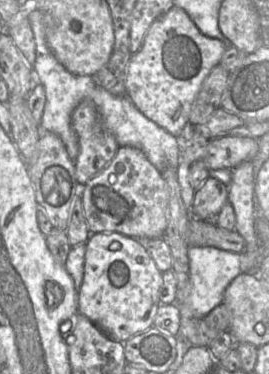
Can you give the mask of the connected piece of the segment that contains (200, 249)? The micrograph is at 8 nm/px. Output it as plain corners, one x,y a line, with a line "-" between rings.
208,246
188,247
191,282
190,309
195,318
202,318
222,303
224,291
230,282
241,273
239,254

